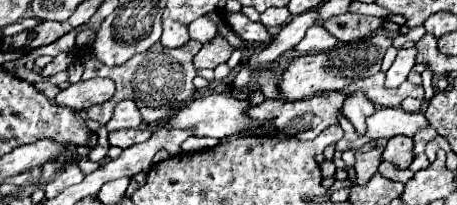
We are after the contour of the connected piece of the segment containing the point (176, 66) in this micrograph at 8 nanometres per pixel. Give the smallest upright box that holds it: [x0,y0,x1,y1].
[79,42,201,124]

